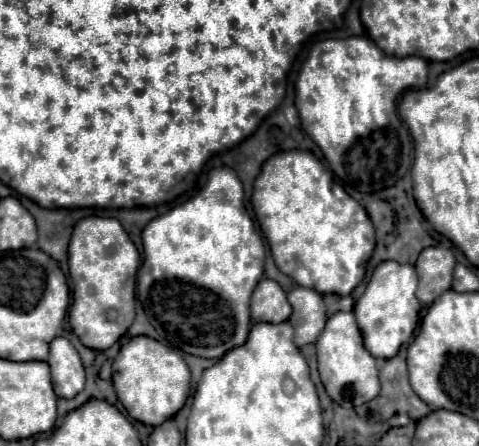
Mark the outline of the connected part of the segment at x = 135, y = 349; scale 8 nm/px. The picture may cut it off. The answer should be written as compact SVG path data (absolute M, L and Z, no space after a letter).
M145 335L131 337L113 361L113 385L119 401L135 421L153 427L171 419L185 405L189 379L191 375L183 355Z

